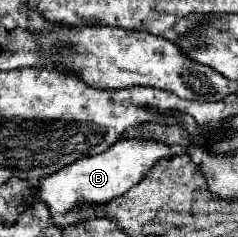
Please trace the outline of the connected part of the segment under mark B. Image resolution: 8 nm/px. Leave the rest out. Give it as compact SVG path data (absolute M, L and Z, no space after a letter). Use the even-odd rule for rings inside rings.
M120 139L104 153L98 153L94 157L78 159L72 165L62 167L54 175L48 175L38 181L38 185L32 187L32 201L24 201L22 209L32 207L32 203L44 203L50 209L50 215L54 213L70 213L78 211L84 203L88 205L104 205L116 197L122 197L130 187L136 185L162 157L170 157L168 145L162 143L148 143L138 139Z

